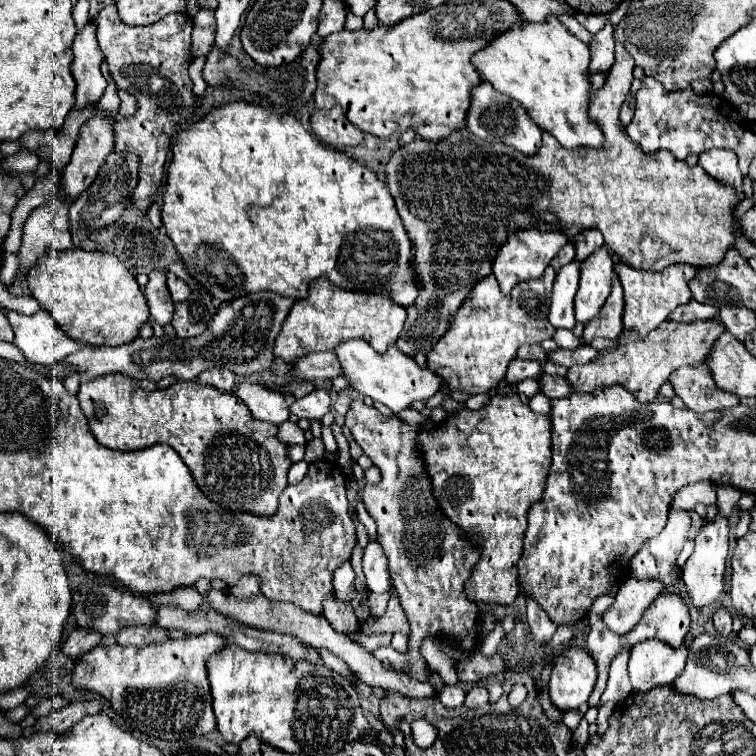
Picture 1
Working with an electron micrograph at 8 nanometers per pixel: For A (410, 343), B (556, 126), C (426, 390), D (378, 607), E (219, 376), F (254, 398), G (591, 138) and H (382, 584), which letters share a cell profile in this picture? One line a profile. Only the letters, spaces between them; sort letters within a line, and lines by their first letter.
A
B G
C
D
E
F
H

